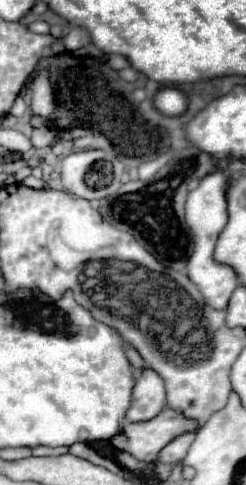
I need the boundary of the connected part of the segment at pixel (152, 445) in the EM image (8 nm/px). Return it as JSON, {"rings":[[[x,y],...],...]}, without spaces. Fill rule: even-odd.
{"rings":[[[163,409],[157,417],[143,423],[125,423],[109,443],[141,461],[157,461],[157,453],[177,435],[195,429],[195,421],[183,419],[173,409]]]}

